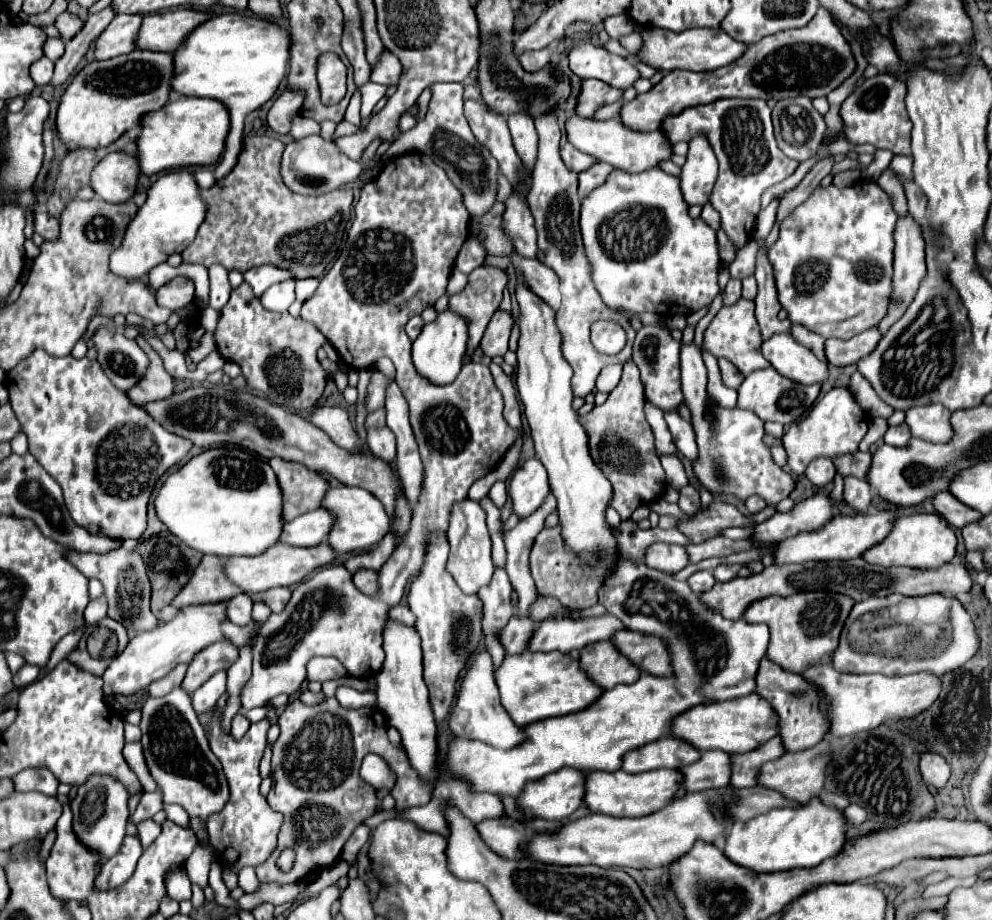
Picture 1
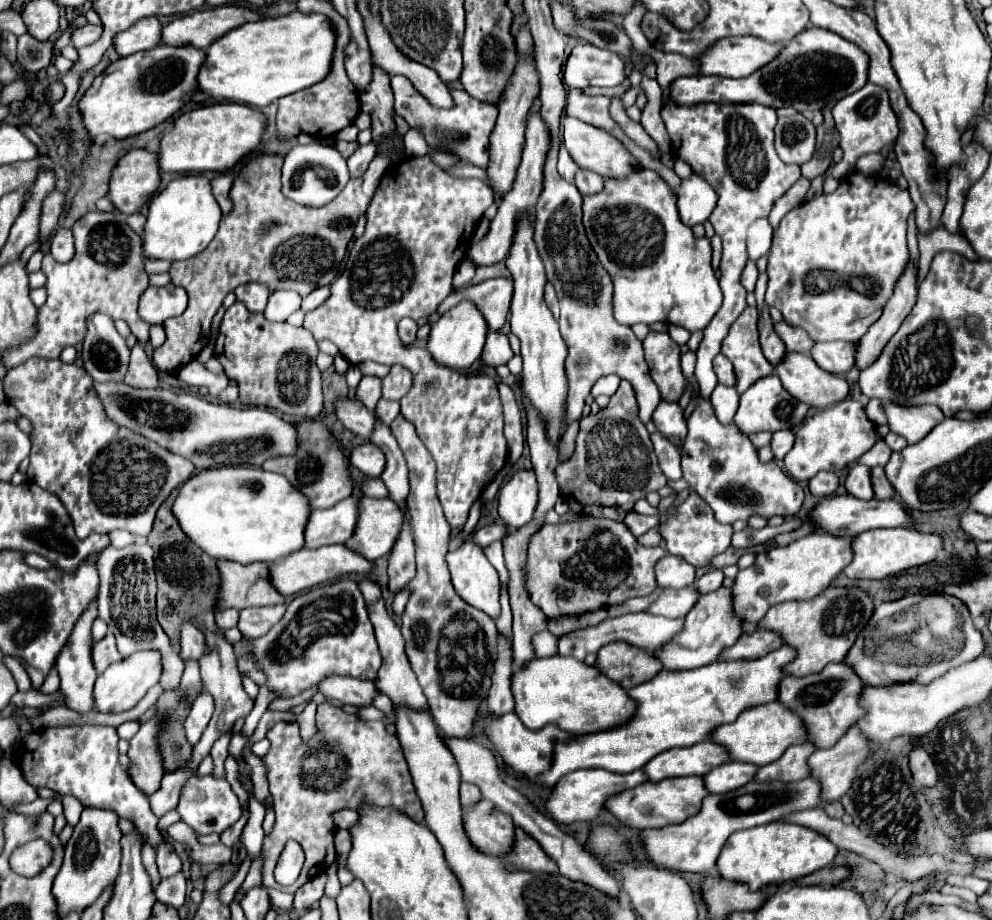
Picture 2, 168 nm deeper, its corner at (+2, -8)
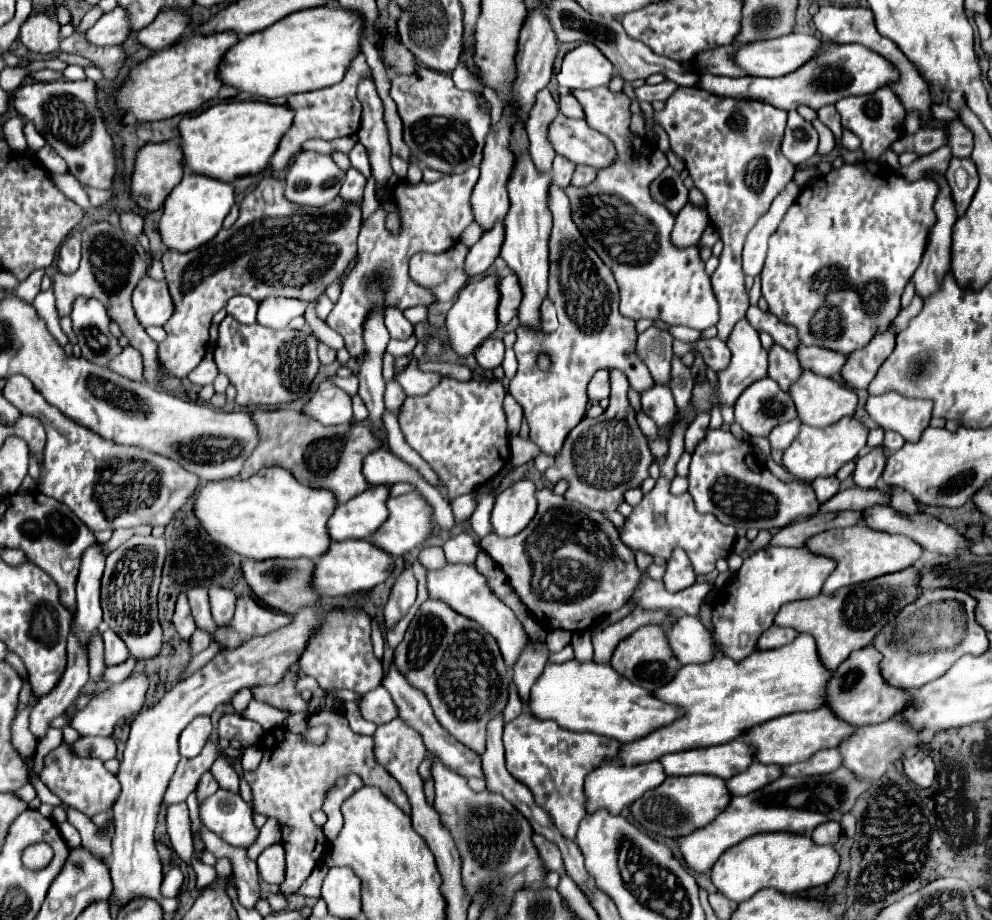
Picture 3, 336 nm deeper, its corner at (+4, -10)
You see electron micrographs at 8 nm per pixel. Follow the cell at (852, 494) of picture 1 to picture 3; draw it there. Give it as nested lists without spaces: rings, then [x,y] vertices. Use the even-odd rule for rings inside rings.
[[[873,448],[869,454],[857,460],[857,468],[853,472],[853,480],[861,488],[873,488],[885,468],[885,452],[881,448]]]

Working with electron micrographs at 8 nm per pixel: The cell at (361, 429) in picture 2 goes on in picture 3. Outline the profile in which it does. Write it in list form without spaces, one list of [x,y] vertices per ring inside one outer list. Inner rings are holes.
[[[323,380],[319,384],[315,394],[303,404],[301,412],[325,426],[353,422],[351,396],[329,380]]]

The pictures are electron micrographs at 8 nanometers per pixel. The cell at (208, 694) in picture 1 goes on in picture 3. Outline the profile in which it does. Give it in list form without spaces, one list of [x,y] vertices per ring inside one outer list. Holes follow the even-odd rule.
[[[199,716],[179,736],[179,754],[185,758],[199,755],[209,739],[213,725],[210,716]]]

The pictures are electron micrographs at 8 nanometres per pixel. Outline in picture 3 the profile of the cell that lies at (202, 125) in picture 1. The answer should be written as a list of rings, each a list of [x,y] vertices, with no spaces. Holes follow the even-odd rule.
[[[225,102],[207,108],[205,112],[183,118],[181,148],[185,166],[197,174],[207,174],[223,182],[233,182],[241,176],[255,176],[269,166],[283,134],[291,128],[295,112],[289,106],[269,102]]]

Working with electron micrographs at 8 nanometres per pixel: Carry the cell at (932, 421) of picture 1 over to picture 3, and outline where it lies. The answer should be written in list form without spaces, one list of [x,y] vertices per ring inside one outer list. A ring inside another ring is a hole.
[[[885,392],[879,396],[869,396],[865,410],[883,428],[899,432],[907,442],[919,440],[921,432],[931,420],[931,400],[905,398],[899,392]]]

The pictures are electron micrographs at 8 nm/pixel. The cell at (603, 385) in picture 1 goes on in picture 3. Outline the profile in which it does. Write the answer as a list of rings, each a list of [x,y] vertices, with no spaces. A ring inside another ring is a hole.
[[[597,370],[595,376],[591,378],[589,386],[587,386],[589,398],[591,400],[603,400],[609,396],[609,372],[607,370]]]

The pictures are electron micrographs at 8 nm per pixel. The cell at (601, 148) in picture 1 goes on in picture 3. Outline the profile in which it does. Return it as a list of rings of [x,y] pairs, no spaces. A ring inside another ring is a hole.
[[[559,114],[549,124],[547,140],[559,156],[565,156],[573,164],[605,168],[615,160],[615,148],[611,140],[589,128],[585,120]]]

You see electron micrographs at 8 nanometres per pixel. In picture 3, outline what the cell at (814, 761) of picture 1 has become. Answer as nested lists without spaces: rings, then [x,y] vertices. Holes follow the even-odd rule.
[[[891,718],[875,726],[861,726],[851,738],[841,742],[839,752],[843,756],[843,766],[851,768],[857,776],[863,776],[867,780],[879,780],[895,760],[903,758],[905,750],[919,746],[923,740],[923,732],[915,730],[909,722],[905,722],[903,718]]]

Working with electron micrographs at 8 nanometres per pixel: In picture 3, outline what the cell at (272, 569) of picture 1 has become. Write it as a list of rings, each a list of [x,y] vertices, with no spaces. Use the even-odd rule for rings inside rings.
[[[345,540],[333,542],[327,556],[317,562],[317,570],[313,576],[315,590],[325,596],[349,596],[359,590],[371,590],[377,584],[385,582],[395,570],[395,558],[385,550],[377,548],[369,540]]]

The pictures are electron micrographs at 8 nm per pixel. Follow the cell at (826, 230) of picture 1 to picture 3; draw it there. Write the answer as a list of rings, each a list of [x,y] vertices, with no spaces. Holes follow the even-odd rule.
[[[857,162],[857,164],[843,164],[841,168],[835,168],[833,172],[817,178],[811,186],[805,186],[799,194],[799,198],[795,200],[795,204],[787,210],[787,214],[783,216],[779,228],[769,236],[769,250],[767,250],[767,260],[761,272],[761,286],[763,286],[763,298],[767,300],[769,312],[773,312],[781,322],[791,324],[797,328],[799,332],[799,340],[805,346],[821,346],[833,352],[841,352],[841,354],[851,354],[853,350],[865,348],[869,344],[869,340],[881,332],[885,332],[891,322],[897,318],[899,310],[901,310],[901,294],[905,284],[911,280],[913,272],[917,270],[917,266],[921,264],[923,252],[927,248],[927,238],[931,228],[935,226],[935,212],[933,212],[933,202],[939,194],[939,184],[933,178],[923,178],[923,180],[915,180],[909,182],[903,176],[899,176],[895,170],[879,164],[879,162]]]

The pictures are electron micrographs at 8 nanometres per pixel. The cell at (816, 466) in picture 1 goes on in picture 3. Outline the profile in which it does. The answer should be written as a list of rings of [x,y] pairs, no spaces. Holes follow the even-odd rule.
[[[831,476],[831,478],[815,478],[813,480],[813,490],[817,494],[819,504],[823,504],[823,502],[827,502],[829,498],[833,498],[839,492],[839,480],[835,476]]]

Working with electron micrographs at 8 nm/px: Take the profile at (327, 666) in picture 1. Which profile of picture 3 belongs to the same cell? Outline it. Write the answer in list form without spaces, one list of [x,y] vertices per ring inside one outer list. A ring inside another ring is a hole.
[[[383,686],[375,688],[375,692],[363,694],[363,698],[359,702],[359,708],[361,708],[363,718],[377,724],[377,726],[385,724],[389,720],[395,720],[399,716],[399,710],[393,704],[391,694]]]

